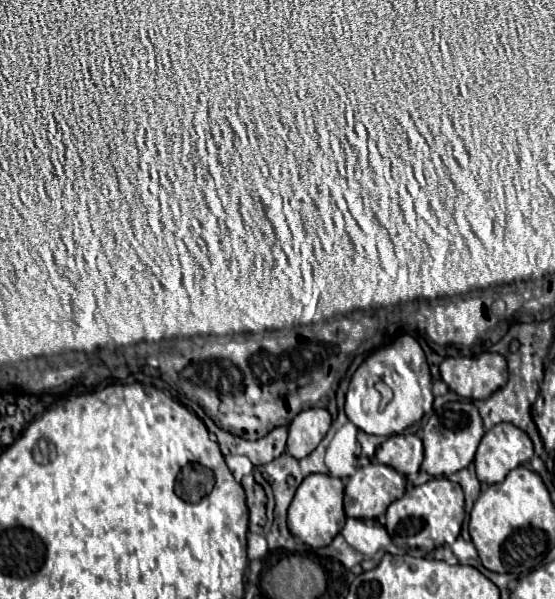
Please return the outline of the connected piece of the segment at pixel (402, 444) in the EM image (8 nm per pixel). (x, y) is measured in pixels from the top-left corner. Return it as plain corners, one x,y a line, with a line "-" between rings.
415,434
391,435
383,445
377,447
377,461
393,467
401,475
417,473
420,470
424,447

